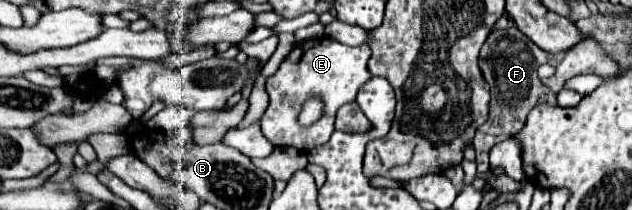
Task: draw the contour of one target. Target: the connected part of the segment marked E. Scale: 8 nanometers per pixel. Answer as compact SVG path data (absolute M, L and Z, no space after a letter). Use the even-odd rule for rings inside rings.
M329 37L297 43L281 63L279 71L267 79L267 93L271 101L269 101L269 109L263 113L261 119L263 135L273 145L283 145L283 147L291 145L299 151L309 151L313 147L327 143L335 131L337 109L343 107L345 103L355 101L359 89L373 77L367 69L369 57L371 57L371 49L367 45L349 47ZM311 95L319 95L323 99L325 113L315 125L303 129L297 125L297 113L301 109L301 103Z

